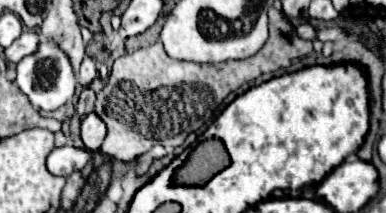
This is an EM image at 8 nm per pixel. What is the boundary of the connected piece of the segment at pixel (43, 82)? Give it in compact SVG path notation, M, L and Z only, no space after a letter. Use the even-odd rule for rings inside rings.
M40 38L40 50L16 64L16 84L28 96L32 106L50 112L72 100L76 90L76 74L64 50L60 50L60 46L56 46L52 40Z

